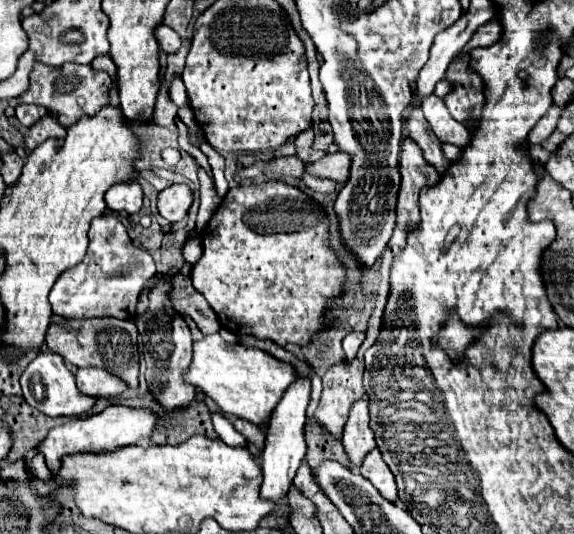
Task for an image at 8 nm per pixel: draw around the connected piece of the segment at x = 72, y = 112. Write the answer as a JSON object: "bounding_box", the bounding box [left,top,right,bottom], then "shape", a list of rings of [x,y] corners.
{"bounding_box":[17,63,113,127],"shape":[[[35,63],[29,75],[29,87],[17,97],[17,103],[43,105],[51,115],[57,117],[57,121],[63,127],[69,127],[77,123],[83,115],[93,117],[103,107],[107,107],[111,103],[111,89],[113,89],[113,79],[103,71],[99,73],[93,71],[91,65],[65,63],[61,67],[49,67],[43,63]]]}

